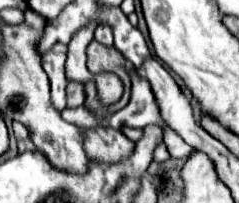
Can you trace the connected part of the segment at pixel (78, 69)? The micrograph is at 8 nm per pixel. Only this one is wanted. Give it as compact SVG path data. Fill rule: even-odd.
M89 24L89 28L79 30L79 34L75 34L75 38L69 42L69 52L67 52L67 64L65 64L65 76L71 82L79 82L85 84L91 80L91 72L85 66L85 50L89 46L89 42L93 40L93 30L97 28L97 24Z

